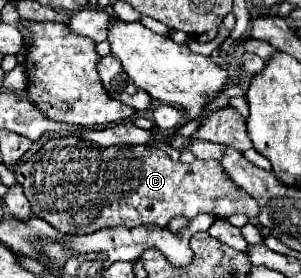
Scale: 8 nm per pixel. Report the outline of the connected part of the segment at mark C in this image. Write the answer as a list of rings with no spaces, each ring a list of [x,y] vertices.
[[[56,136],[50,138],[38,152],[16,168],[18,184],[24,188],[24,196],[32,206],[32,214],[54,226],[62,234],[90,234],[92,230],[112,226],[168,226],[172,218],[184,216],[188,220],[198,214],[210,214],[220,220],[228,220],[234,214],[248,218],[258,216],[256,200],[226,174],[218,160],[194,160],[190,164],[174,162],[164,150],[148,144],[116,144],[110,148],[96,146],[78,136]]]

